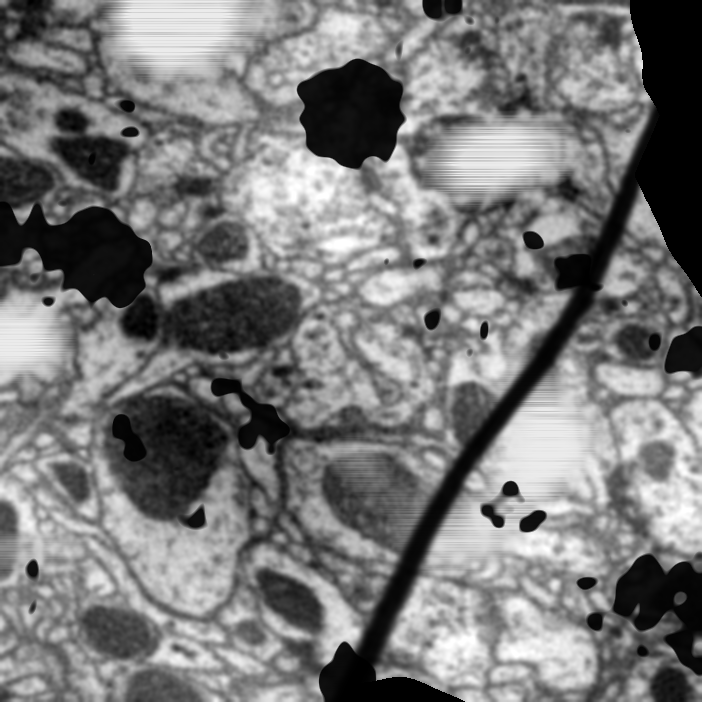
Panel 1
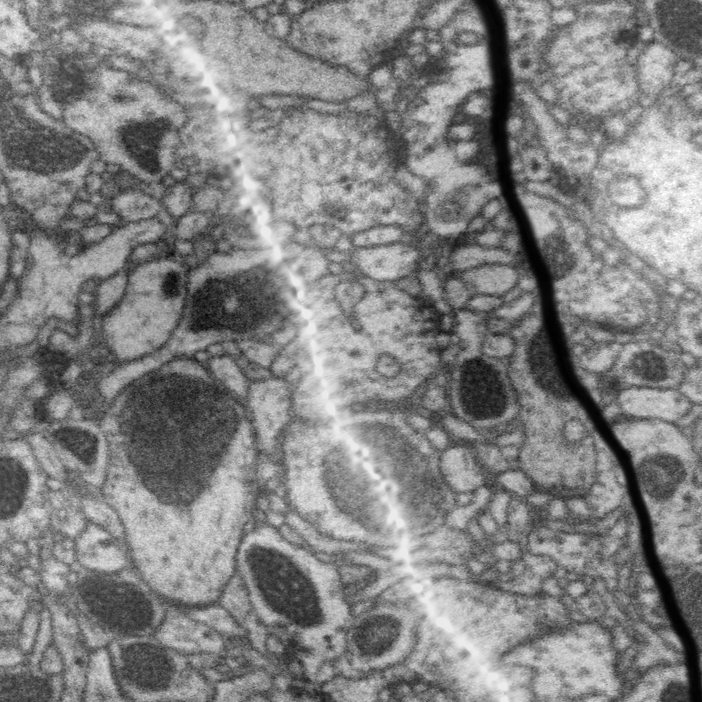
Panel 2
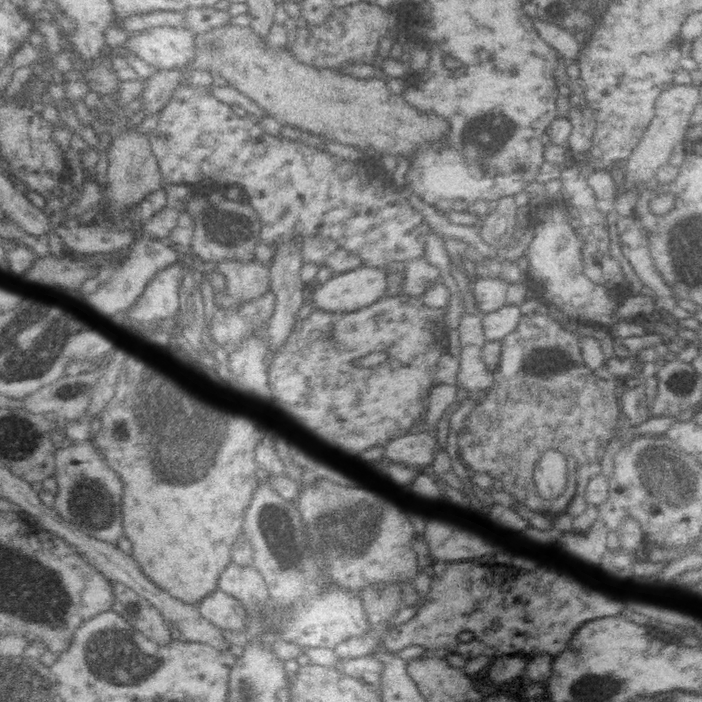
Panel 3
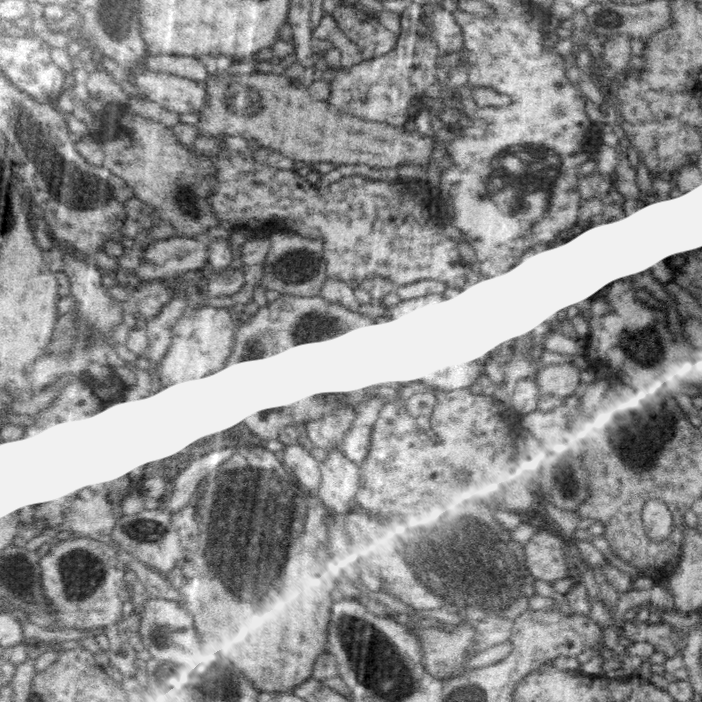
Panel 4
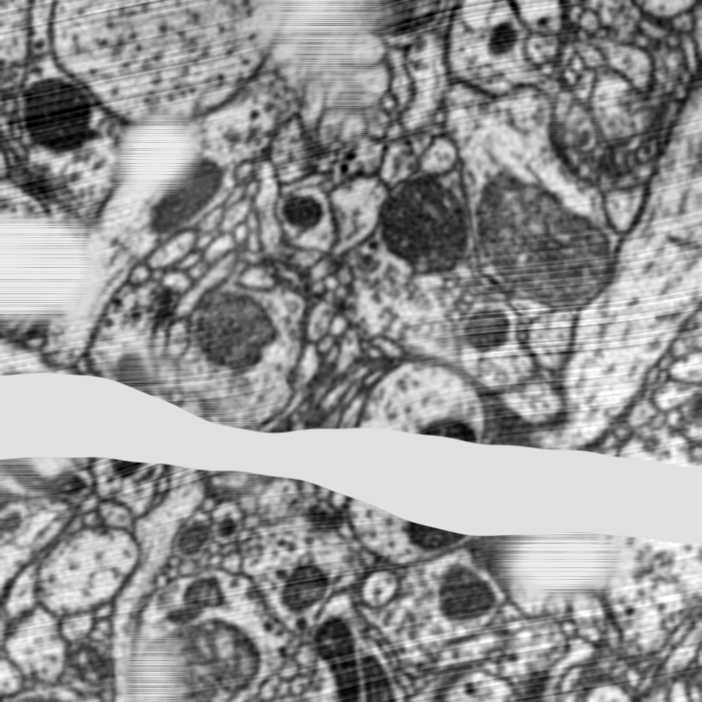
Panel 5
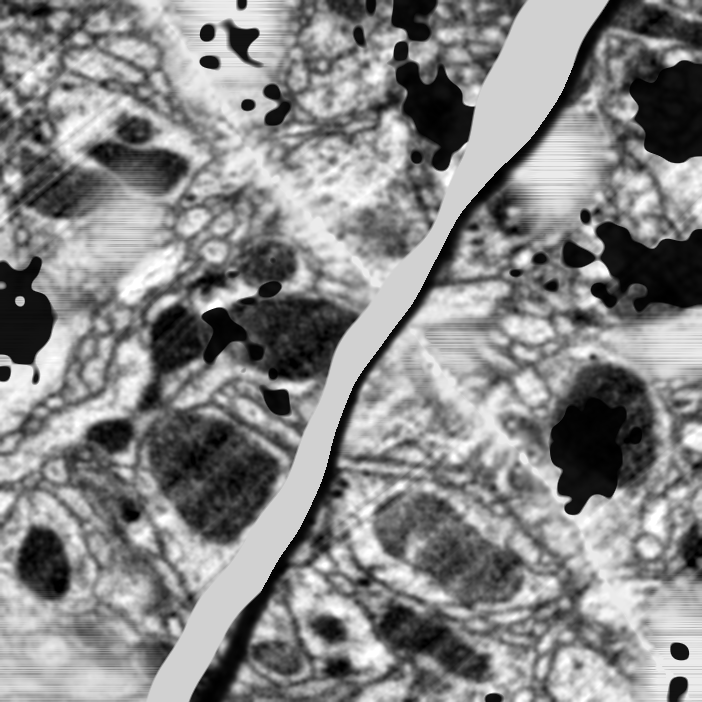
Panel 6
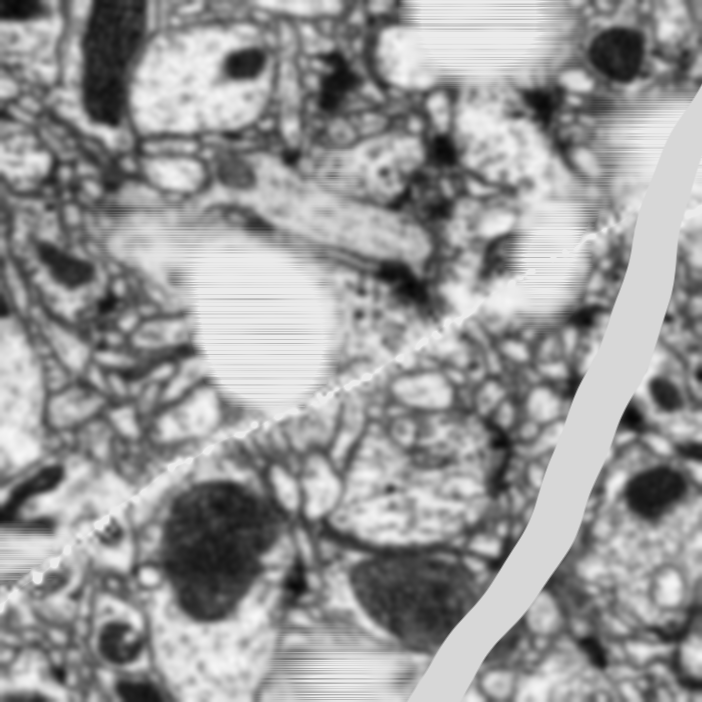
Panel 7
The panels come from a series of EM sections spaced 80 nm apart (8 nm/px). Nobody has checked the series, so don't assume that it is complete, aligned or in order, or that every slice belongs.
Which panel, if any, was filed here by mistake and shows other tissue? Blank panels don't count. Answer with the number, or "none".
5

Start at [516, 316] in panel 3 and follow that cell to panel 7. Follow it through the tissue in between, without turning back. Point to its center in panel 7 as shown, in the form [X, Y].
[553, 436]

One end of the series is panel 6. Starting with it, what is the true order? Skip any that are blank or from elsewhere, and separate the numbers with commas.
6, 1, 2, 4, 7, 3

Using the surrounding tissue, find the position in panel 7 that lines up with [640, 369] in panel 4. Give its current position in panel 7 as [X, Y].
[669, 419]

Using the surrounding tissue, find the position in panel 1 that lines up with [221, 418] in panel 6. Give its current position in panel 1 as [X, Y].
[174, 396]

